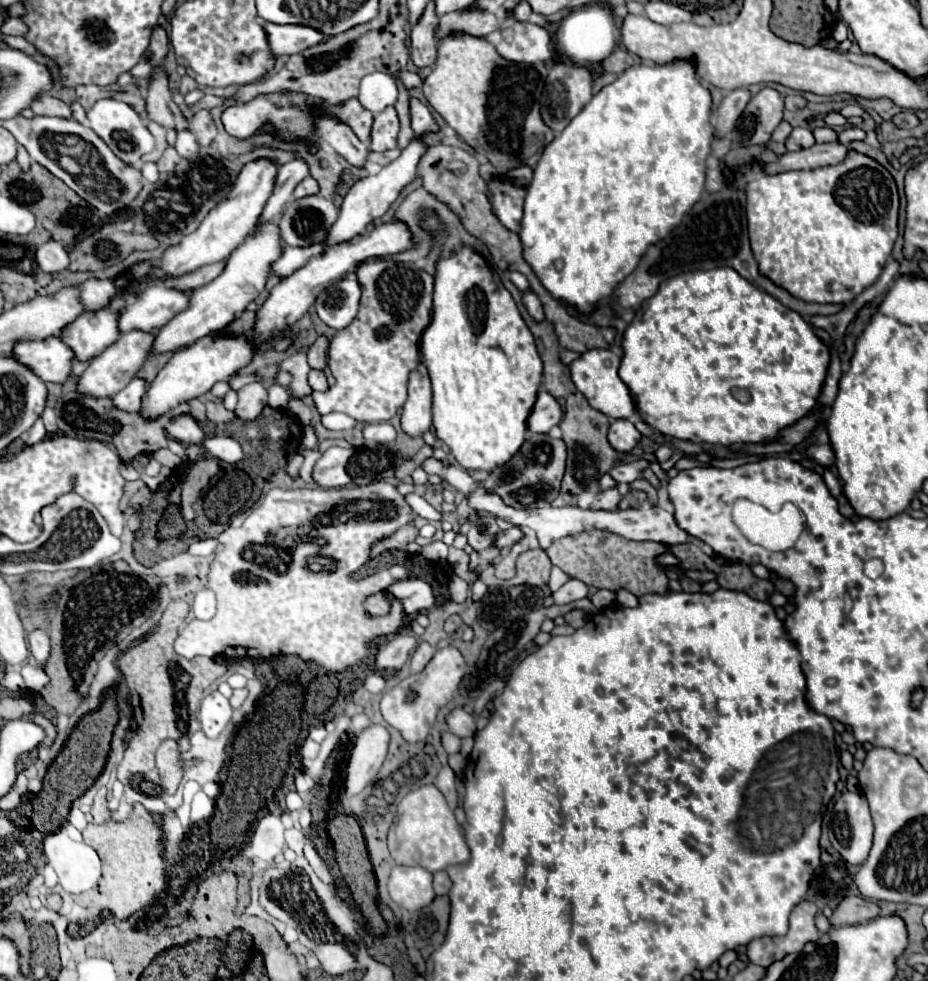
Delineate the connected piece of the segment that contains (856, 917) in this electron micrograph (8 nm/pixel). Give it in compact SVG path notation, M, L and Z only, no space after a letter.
M848 896L840 900L840 904L834 908L832 916L828 918L834 928L846 926L846 924L860 924L866 920L872 920L880 914L880 908L864 898L858 896Z

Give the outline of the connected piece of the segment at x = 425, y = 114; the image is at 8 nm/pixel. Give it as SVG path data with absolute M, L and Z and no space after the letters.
M416 98L410 100L410 116L412 116L412 130L416 136L422 136L426 132L440 132L440 126L432 118L430 110Z

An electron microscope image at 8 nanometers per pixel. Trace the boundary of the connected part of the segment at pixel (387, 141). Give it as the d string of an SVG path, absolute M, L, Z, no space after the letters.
M390 106L384 112L374 116L372 134L370 134L370 150L372 152L386 152L396 148L396 136L398 136L398 116L396 110Z

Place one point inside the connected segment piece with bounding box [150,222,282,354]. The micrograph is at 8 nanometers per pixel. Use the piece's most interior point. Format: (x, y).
(215, 305)

